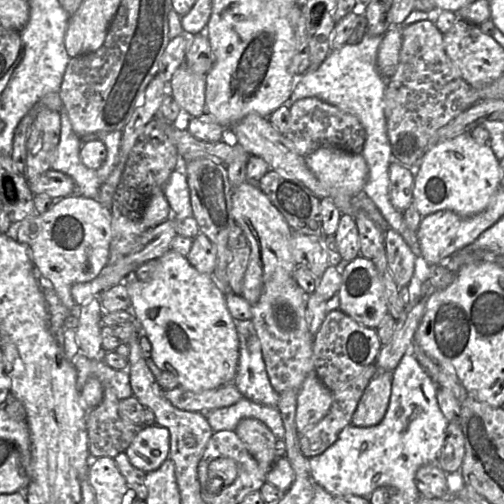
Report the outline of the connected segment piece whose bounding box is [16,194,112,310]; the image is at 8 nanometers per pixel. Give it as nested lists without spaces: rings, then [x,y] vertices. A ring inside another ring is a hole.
[[[71,194],[54,200],[53,207],[47,212],[28,216],[17,223],[16,241],[27,247],[33,264],[50,281],[62,304],[71,310],[78,306],[71,295],[72,286],[92,281],[108,264],[112,212],[96,198]],[[32,223],[37,226],[36,232],[30,231]]]

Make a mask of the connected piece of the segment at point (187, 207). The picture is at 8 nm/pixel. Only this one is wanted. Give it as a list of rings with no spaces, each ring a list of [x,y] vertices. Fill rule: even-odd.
[[[178,155],[178,165],[163,187],[164,194],[169,202],[172,218],[193,217],[190,200],[190,190],[186,177],[186,161]]]

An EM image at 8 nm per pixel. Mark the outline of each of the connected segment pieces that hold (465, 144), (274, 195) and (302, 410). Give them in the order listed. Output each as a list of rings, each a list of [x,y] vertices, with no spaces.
[[[469,132],[431,146],[415,169],[413,201],[424,217],[439,210],[451,210],[461,216],[472,216],[483,211],[501,186],[499,159],[488,144],[478,143]]]
[[[270,169],[258,187],[282,213],[294,232],[321,238],[321,198],[293,176]]]
[[[313,369],[304,379],[298,394],[295,414],[297,431],[302,433],[327,415],[332,392],[321,382]]]

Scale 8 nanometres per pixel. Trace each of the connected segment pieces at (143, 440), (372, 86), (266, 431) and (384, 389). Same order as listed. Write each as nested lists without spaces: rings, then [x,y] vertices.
[[[157,424],[144,426],[124,452],[134,467],[145,473],[157,470],[170,455],[170,432]]]
[[[365,34],[359,44],[345,44],[340,49],[331,50],[317,70],[306,71],[297,77],[289,103],[292,104],[302,98],[316,97],[359,119],[366,131],[366,140],[361,154],[369,168],[368,179],[363,190],[377,205],[389,227],[401,234],[417,257],[423,257],[417,232],[407,226],[404,213],[398,211],[390,200],[389,166],[394,159],[384,113],[387,81],[377,68],[377,54],[382,39],[381,35]]]
[[[243,418],[235,431],[259,467],[268,473],[277,459],[275,454],[277,439],[269,427],[256,418]]]
[[[379,371],[376,376],[371,379],[352,416],[351,423],[353,425],[358,427],[369,427],[377,425],[382,421],[390,401],[392,379],[393,371]]]

